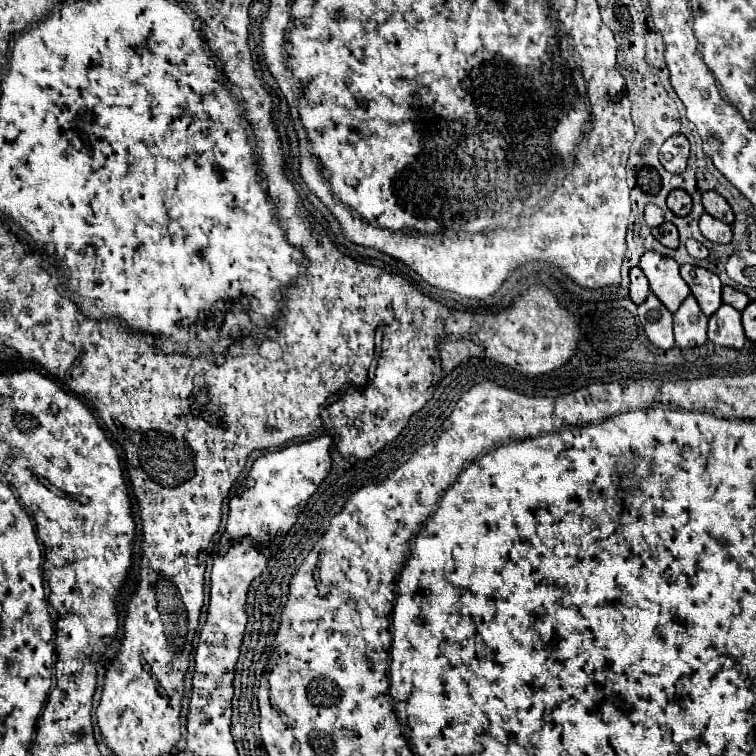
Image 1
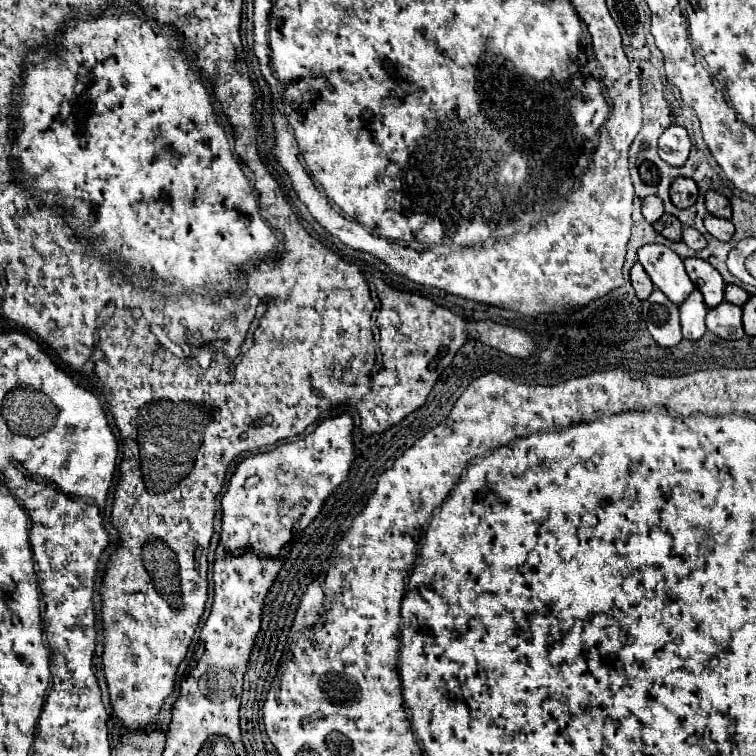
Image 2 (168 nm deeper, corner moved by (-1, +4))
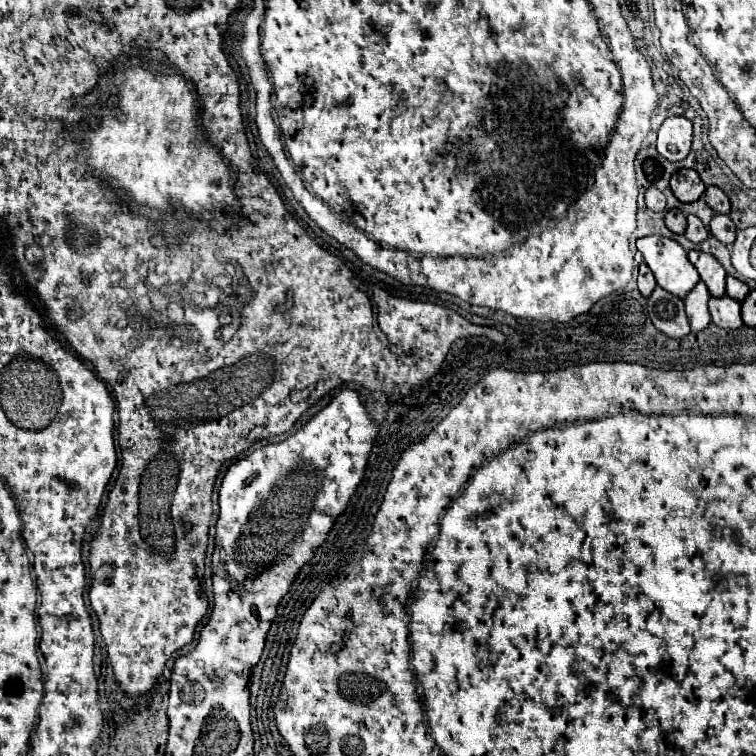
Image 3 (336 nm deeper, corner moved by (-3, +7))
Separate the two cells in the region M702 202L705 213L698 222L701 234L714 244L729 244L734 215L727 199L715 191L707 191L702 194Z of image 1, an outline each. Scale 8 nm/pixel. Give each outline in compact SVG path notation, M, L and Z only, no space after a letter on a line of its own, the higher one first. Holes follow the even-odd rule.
M707 191L702 194L702 202L707 214L717 218L717 220L726 222L726 224L733 224L733 210L729 206L727 199L723 198L721 194L715 191Z
M705 212L699 219L699 230L705 239L714 244L729 244L732 239L731 225L713 218Z

